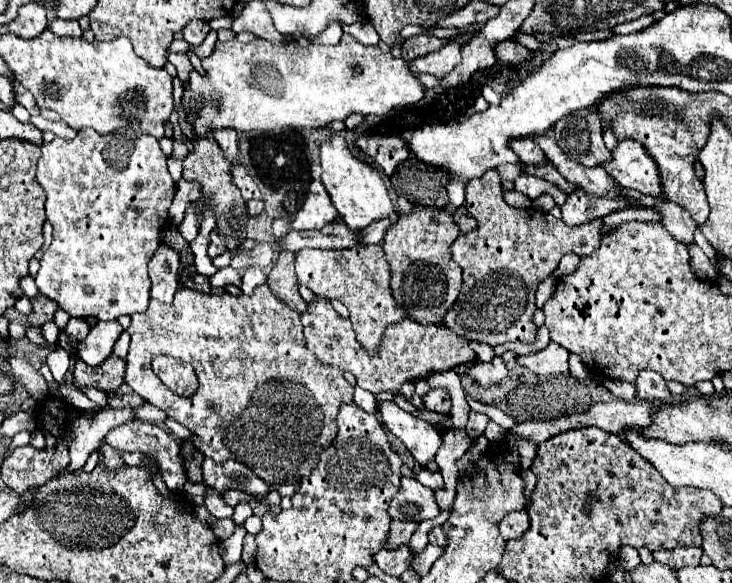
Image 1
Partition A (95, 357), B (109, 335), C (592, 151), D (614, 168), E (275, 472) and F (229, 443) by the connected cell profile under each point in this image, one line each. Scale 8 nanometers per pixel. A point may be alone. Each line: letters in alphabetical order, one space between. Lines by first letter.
A B
C
D
E F

